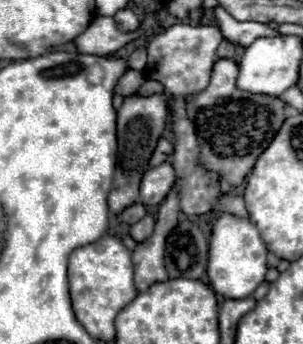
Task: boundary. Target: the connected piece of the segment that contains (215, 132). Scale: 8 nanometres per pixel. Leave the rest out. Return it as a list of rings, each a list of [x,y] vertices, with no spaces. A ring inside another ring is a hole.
[[[218,59],[212,69],[210,85],[188,99],[188,117],[196,125],[196,133],[210,153],[200,153],[200,161],[206,167],[214,167],[226,181],[244,181],[252,171],[258,157],[272,143],[282,123],[286,121],[286,103],[270,95],[252,95],[236,87],[238,65],[232,59]],[[210,159],[214,163],[210,163]]]

